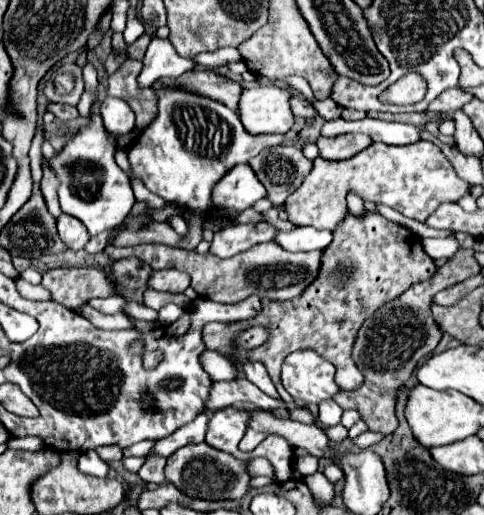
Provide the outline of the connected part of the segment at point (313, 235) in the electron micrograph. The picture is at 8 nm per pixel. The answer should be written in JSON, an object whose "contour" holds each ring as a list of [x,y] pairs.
{"contour":[[[297,227],[293,231],[275,233],[275,243],[279,243],[285,251],[325,249],[325,245],[329,245],[331,239],[331,231],[319,231],[313,227]]]}

